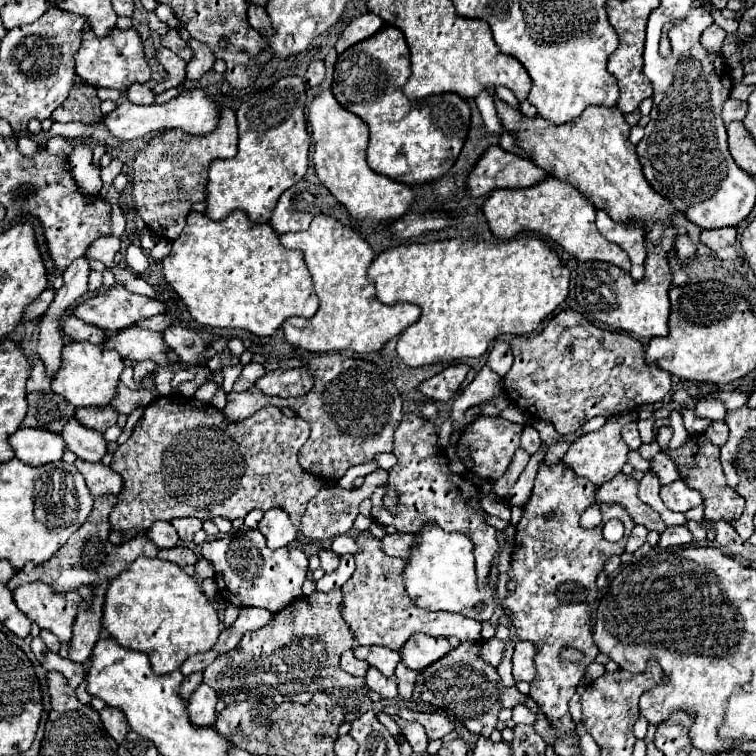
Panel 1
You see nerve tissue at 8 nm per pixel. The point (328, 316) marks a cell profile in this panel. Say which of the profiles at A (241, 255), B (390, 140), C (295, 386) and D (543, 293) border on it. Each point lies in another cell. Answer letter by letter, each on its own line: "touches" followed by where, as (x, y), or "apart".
A: touches (311, 279)
B: apart
C: apart
D: touches (393, 302)

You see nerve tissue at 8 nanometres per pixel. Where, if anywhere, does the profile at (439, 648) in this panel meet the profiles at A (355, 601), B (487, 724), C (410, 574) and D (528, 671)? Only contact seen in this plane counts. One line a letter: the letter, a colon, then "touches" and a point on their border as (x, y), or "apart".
A: touches (422, 634)
B: touches (437, 660)
C: apart
D: apart

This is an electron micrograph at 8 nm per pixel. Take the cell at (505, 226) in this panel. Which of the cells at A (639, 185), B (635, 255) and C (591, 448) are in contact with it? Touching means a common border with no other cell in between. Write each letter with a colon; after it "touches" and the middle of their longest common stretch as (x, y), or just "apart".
A: touches (577, 191)
B: touches (612, 241)
C: apart

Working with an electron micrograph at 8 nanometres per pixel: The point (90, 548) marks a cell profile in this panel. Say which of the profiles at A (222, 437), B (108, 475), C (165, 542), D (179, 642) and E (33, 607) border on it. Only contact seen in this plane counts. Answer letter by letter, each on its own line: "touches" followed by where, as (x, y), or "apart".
A: touches (110, 512)
B: touches (106, 494)
C: touches (151, 541)
D: touches (132, 562)
E: touches (45, 583)

